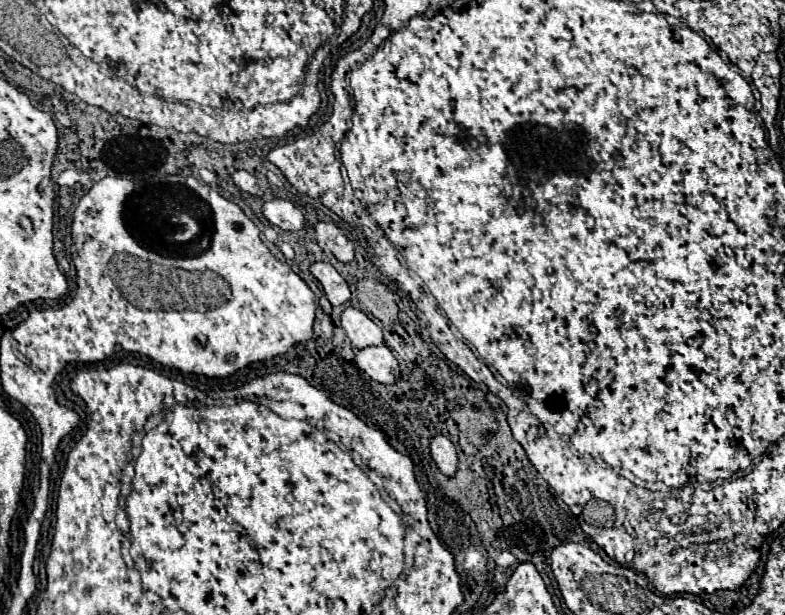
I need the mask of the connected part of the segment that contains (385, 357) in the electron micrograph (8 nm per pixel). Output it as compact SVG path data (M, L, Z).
M384 344L356 350L354 362L372 380L382 382L382 384L394 384L400 376L398 362L396 362L394 354L388 350L388 346L384 346Z

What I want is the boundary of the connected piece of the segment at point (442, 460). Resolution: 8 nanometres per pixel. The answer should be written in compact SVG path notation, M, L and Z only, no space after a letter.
M436 434L430 440L430 454L432 454L432 460L436 462L436 466L440 468L442 474L454 476L454 472L458 468L458 456L456 456L454 444L446 436Z

